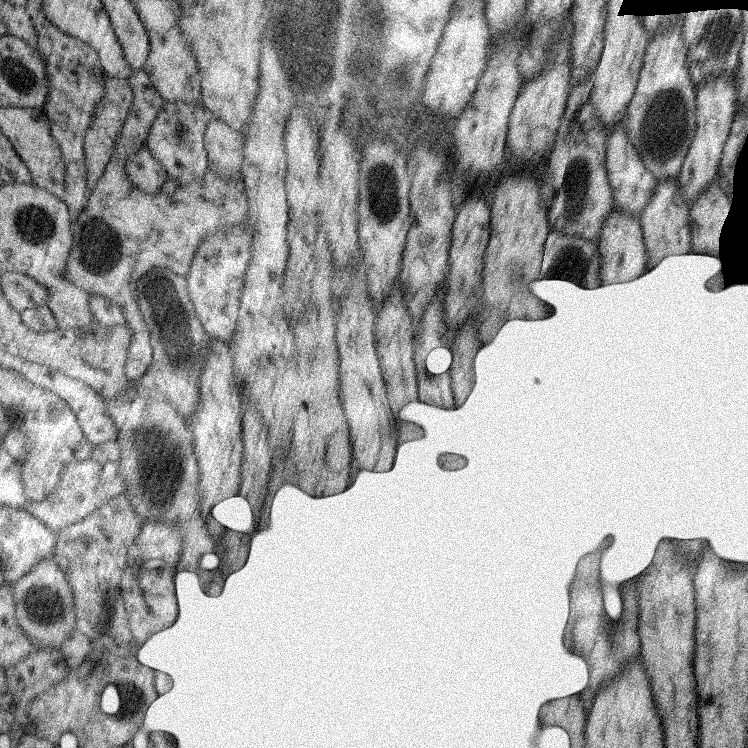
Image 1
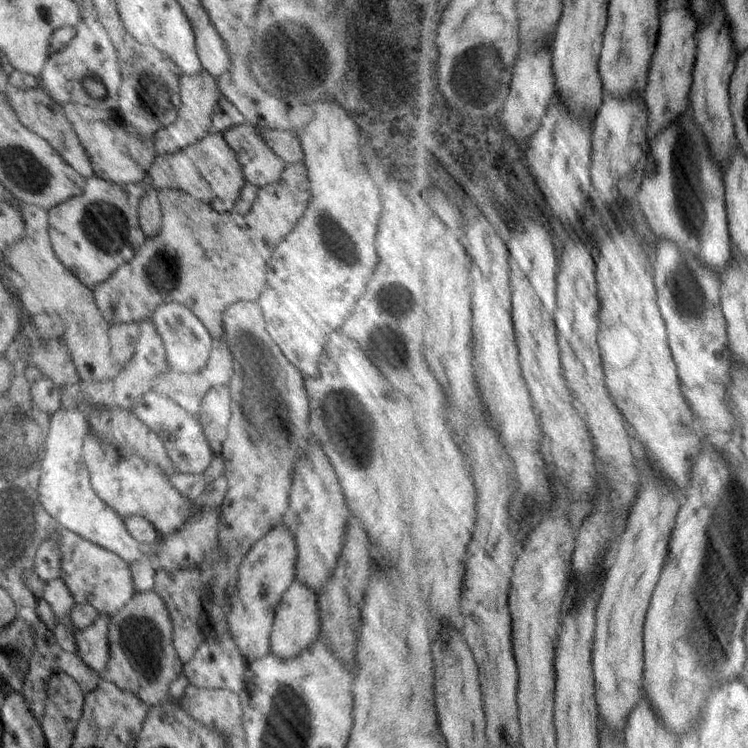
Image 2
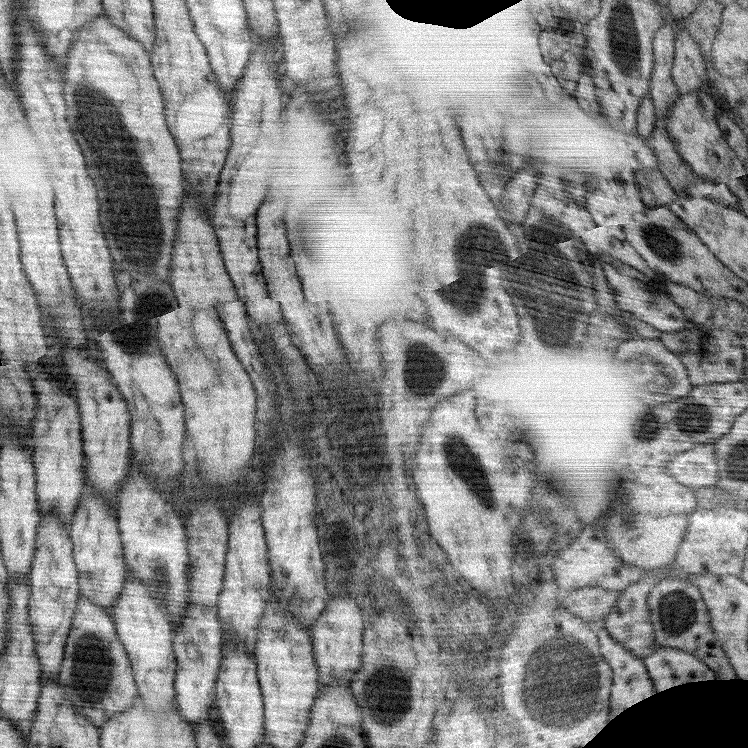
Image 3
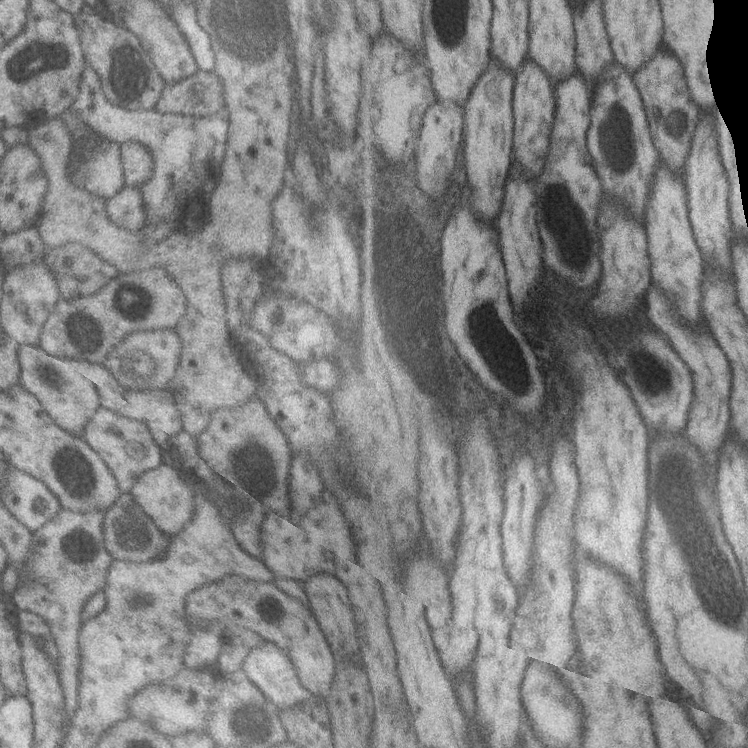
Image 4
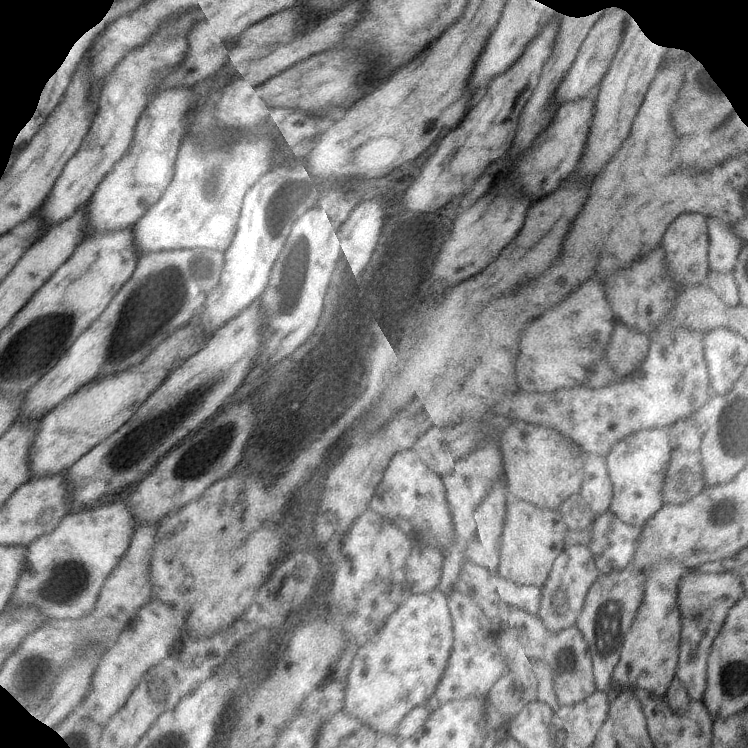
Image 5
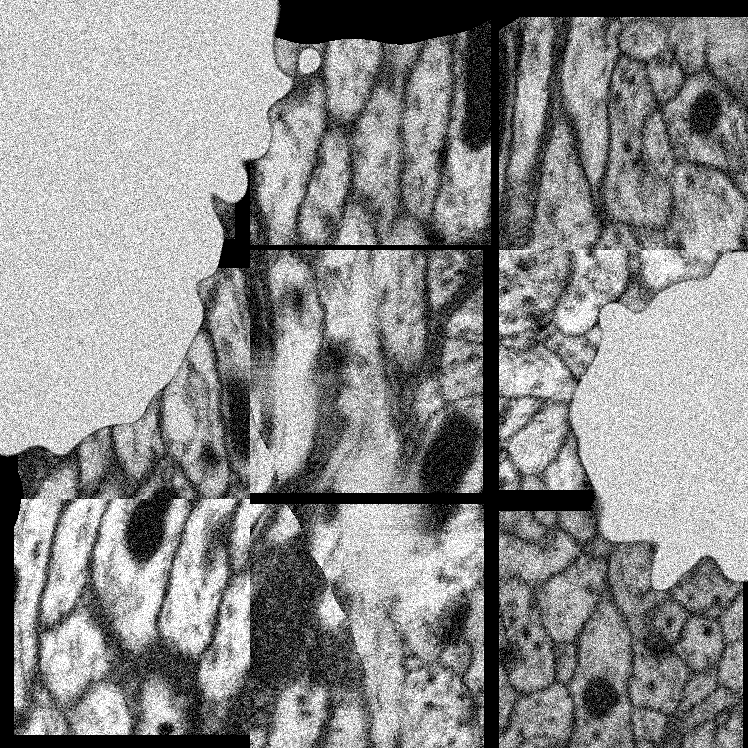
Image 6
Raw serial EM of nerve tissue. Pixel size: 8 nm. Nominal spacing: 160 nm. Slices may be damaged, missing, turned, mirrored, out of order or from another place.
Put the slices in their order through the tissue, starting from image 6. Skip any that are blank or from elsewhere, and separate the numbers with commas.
6, 5, 4, 3, 2, 1

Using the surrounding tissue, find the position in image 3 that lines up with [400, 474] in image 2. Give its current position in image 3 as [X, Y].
[437, 238]

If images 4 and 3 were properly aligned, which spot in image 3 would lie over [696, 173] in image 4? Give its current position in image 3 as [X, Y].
[64, 558]

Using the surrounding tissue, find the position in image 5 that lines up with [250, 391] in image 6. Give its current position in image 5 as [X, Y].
[266, 336]

